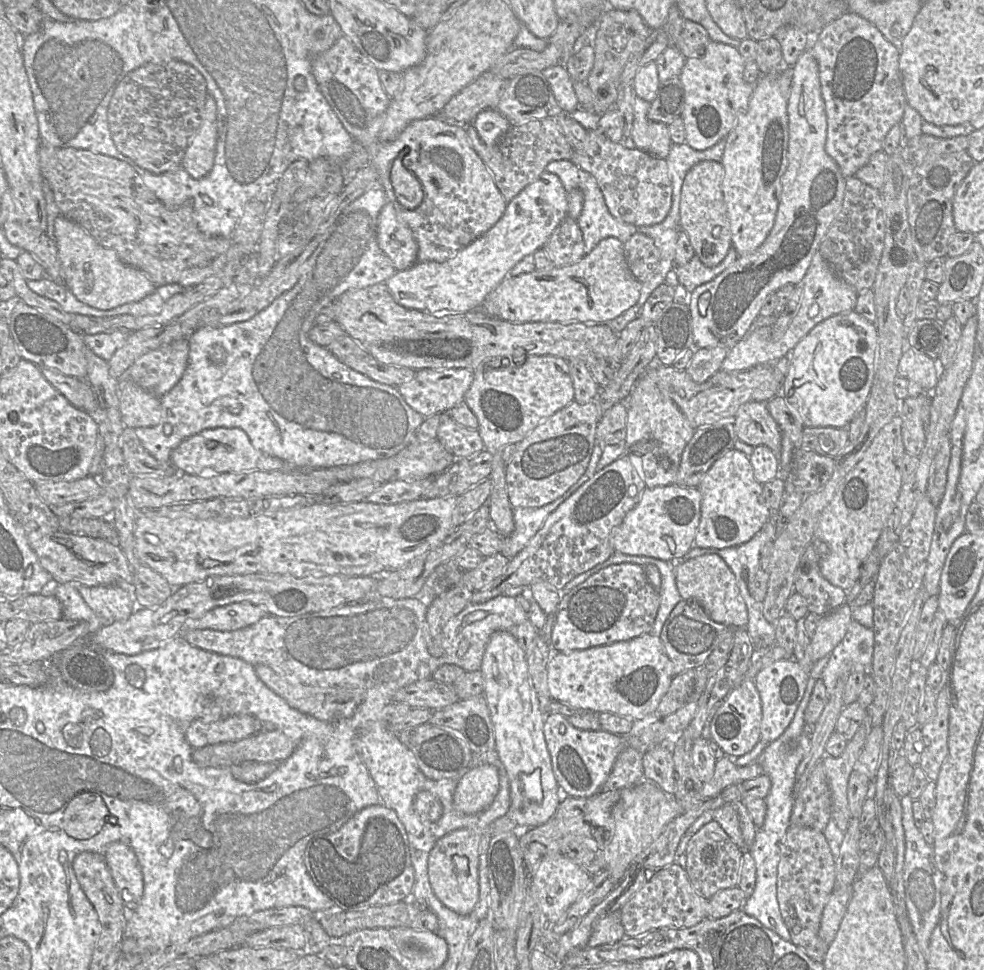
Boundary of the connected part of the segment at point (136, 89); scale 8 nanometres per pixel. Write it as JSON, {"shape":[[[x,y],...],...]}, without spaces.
{"shape":[[[178,60],[148,63],[127,74],[108,107],[108,122],[117,148],[140,167],[161,174],[182,167],[189,141],[202,123],[208,97],[206,81],[194,67]]]}

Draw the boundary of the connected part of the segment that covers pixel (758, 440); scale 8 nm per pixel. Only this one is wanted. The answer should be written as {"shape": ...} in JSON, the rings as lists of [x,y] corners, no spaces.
{"shape":[[[747,402],[739,407],[732,421],[735,434],[742,442],[756,447],[767,446],[778,456],[782,431],[763,402]]]}

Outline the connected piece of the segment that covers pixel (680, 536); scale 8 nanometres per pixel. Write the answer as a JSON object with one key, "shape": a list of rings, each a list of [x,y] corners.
{"shape":[[[672,484],[647,488],[613,533],[613,549],[626,555],[647,556],[671,563],[683,560],[694,546],[700,517],[701,493],[698,487]]]}

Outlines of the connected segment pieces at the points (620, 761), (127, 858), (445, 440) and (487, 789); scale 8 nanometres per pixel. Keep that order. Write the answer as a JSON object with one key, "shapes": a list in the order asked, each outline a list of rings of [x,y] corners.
{"shapes":[[[[626,746],[619,755],[602,790],[622,790],[645,781],[644,751]]],[[[114,842],[104,857],[124,906],[133,912],[144,893],[143,874],[134,851],[126,844]]],[[[449,412],[441,414],[436,439],[456,459],[473,456],[485,448],[478,431],[459,425]]],[[[483,764],[468,769],[460,778],[453,794],[453,805],[462,815],[483,812],[495,800],[500,790],[498,770]]]]}

